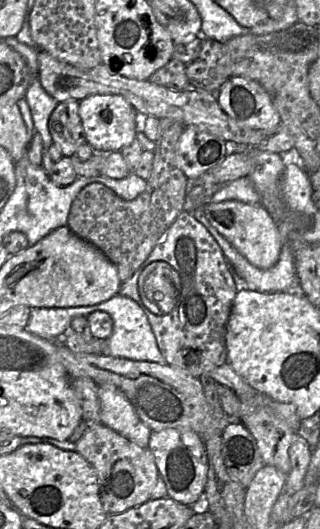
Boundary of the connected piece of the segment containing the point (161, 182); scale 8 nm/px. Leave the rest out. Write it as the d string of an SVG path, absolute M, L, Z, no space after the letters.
M174 119L160 120L160 135L155 142L154 160L147 186L134 200L126 201L103 184L94 183L84 187L74 199L67 220L68 228L79 238L100 250L116 267L121 283L127 281L147 259L154 247L164 238L176 218L185 210L188 179L177 165L176 151L185 126Z

